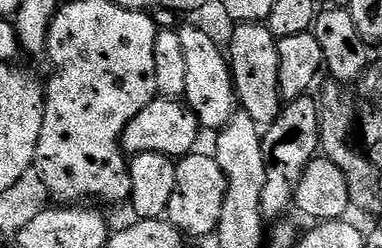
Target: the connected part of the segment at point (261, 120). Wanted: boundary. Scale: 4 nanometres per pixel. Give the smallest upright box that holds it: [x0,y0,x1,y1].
[226,22,282,128]

